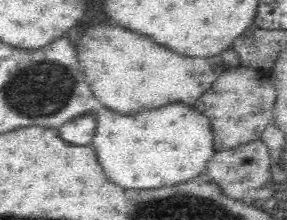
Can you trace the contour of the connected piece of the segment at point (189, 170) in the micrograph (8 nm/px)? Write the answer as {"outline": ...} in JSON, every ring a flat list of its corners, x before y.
{"outline":[[173,103,159,109,139,111,131,115,121,115,101,105,93,111,95,129,89,145,97,155,99,165,103,167,109,181,125,189,157,189,161,185,175,185,195,177,199,171,205,172,207,161,213,157,213,135,210,122,204,115,199,115,185,103]]}

